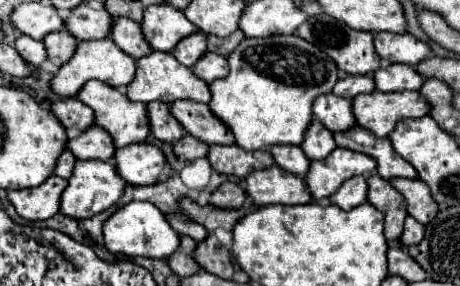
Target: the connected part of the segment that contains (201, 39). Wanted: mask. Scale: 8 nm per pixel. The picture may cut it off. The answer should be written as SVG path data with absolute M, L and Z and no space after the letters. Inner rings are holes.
M194 32L194 34L182 38L182 40L176 44L176 48L174 48L172 54L174 54L174 58L176 58L180 64L192 68L192 66L202 58L202 54L206 54L206 34Z

